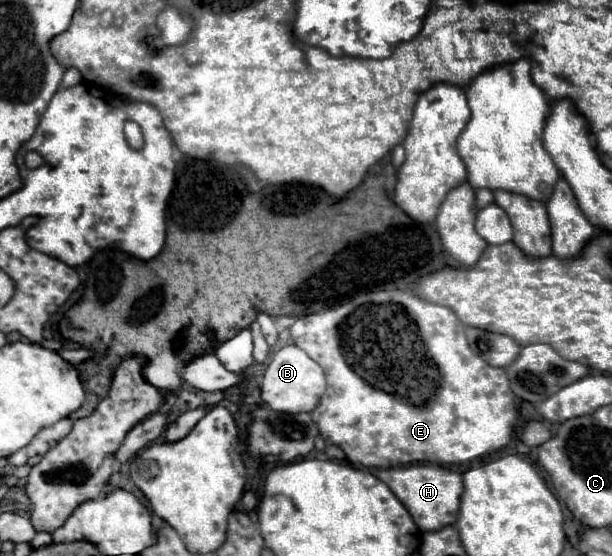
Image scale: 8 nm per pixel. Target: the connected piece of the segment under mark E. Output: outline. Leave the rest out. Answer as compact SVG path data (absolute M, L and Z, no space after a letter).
M391 290L391 292L369 292L369 294L357 294L357 298L351 298L349 302L329 308L319 314L309 314L301 316L295 320L291 326L291 338L293 342L305 350L323 370L327 376L327 390L317 408L311 412L313 422L319 426L319 432L323 440L329 444L339 446L351 464L361 464L367 468L389 468L389 466L399 466L399 464L409 464L409 462L431 462L431 464L461 464L461 462L471 462L475 458L481 458L485 454L497 452L505 448L515 430L517 422L517 410L515 410L515 394L509 388L509 378L503 368L489 366L481 356L473 354L467 338L463 334L461 320L449 310L447 306L433 304L429 300L419 298L415 292L409 290Z

